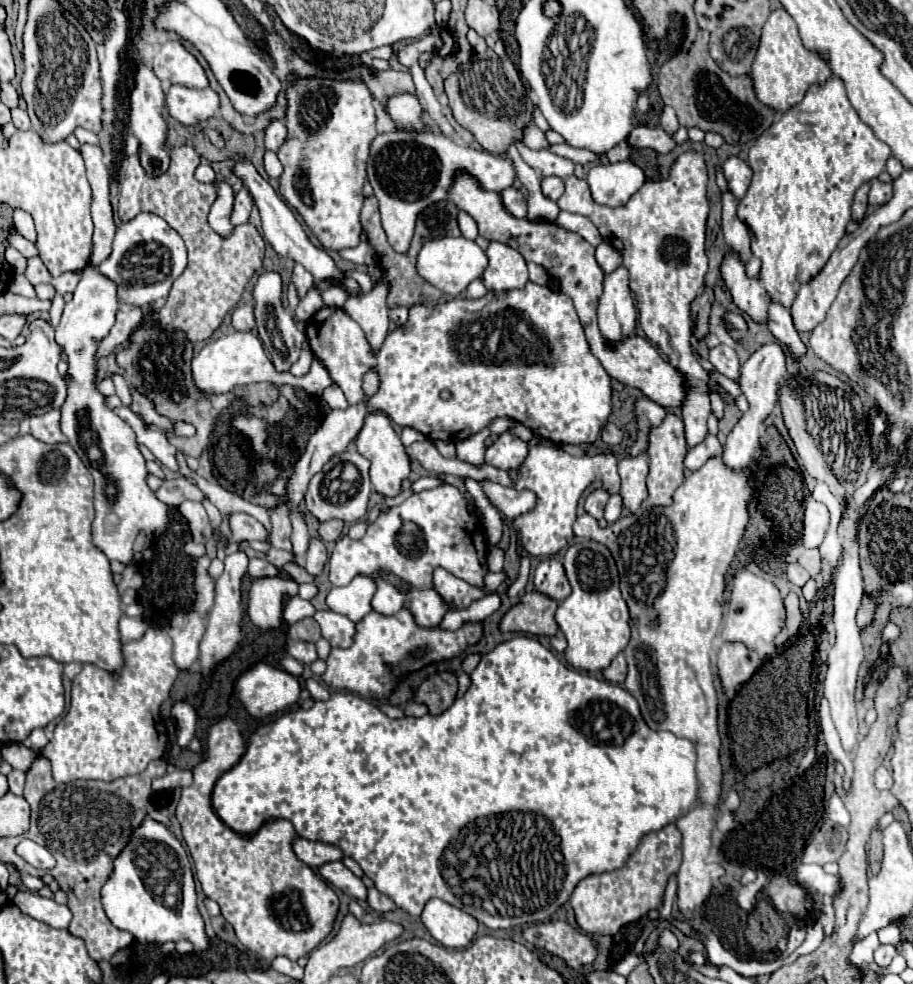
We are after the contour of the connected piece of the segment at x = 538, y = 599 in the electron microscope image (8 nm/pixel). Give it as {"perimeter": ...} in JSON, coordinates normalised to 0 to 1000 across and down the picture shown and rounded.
{"perimeter":[[[578,602],[570,604],[561,618],[550,626],[550,642],[574,642],[581,646],[607,646],[611,636],[607,632],[609,612],[596,604]]]}

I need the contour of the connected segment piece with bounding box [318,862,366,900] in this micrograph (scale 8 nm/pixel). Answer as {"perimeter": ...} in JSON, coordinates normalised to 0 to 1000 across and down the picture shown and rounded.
{"perimeter":[[[357,876],[348,880],[348,888],[368,902],[372,902],[377,909],[392,915],[401,915],[401,900],[375,876]]]}

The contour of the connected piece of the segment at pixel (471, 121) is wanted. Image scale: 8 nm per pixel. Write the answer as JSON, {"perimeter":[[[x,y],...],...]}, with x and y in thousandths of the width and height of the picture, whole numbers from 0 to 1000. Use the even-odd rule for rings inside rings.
{"perimeter":[[[519,57],[486,81],[486,89],[499,124],[517,134],[530,152],[539,152],[537,157],[554,154],[563,142],[572,140],[572,130],[581,126],[585,108],[576,102],[570,75],[556,59],[545,57],[545,63],[537,63]]]}

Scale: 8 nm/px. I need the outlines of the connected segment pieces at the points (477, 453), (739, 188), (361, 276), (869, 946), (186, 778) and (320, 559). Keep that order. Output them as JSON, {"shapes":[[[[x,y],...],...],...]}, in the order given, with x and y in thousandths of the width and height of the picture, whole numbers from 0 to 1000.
{"shapes":[[[[510,445],[499,449],[499,463],[515,472],[530,472],[530,447],[532,445]]],[[[800,159],[795,165],[793,165],[793,179],[795,179],[795,185],[797,185],[797,191],[802,193],[802,197],[811,203],[819,189],[821,189],[821,183],[824,183],[824,171],[808,159]]],[[[383,274],[383,276],[379,276],[377,280],[379,280],[379,283],[388,283],[388,285],[394,289],[396,299],[403,299],[403,297],[405,297],[405,293],[407,293],[407,285],[405,285],[403,278],[392,276],[392,274]]],[[[953,949],[953,951],[949,951],[946,955],[938,957],[935,963],[933,963],[933,967],[931,967],[931,972],[929,972],[931,980],[935,980],[935,982],[953,980],[953,978],[957,976],[955,970],[957,970],[957,965],[959,965],[962,961],[964,961],[964,957],[962,957],[962,951],[959,951],[959,949]]],[[[193,780],[188,787],[182,787],[177,791],[171,791],[166,795],[169,803],[186,803],[186,801],[202,801],[210,797],[210,783],[197,783]]],[[[342,547],[342,549],[340,549],[340,557],[337,557],[337,561],[335,561],[333,579],[335,579],[337,583],[342,583],[344,587],[350,585],[355,573],[357,573],[357,567],[359,567],[359,563],[357,563],[357,555],[353,553],[353,549],[350,549],[350,547]]]]}

